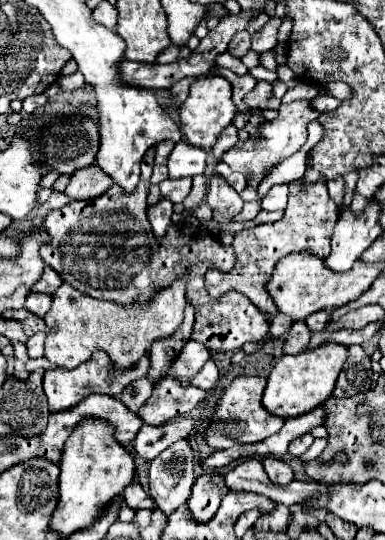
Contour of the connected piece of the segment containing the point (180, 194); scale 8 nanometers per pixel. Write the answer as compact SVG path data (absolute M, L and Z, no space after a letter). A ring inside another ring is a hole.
M190 177L178 179L178 181L166 179L166 181L162 181L162 183L150 187L148 205L154 205L156 201L160 201L160 199L164 199L164 197L170 199L172 203L182 203L182 201L188 197L190 187L192 187L192 179L190 179Z

